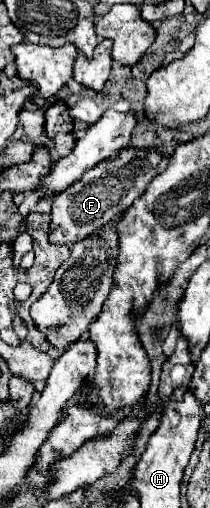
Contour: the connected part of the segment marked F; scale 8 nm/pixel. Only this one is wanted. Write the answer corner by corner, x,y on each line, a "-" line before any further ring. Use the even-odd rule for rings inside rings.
124,148
116,160
104,160
96,168
88,170
76,186
60,192
52,200
52,222
50,222
50,240
52,244
74,244
84,240
86,236
100,230
106,222
120,216
152,182
152,178
160,172
160,164
164,156
160,150
134,150

